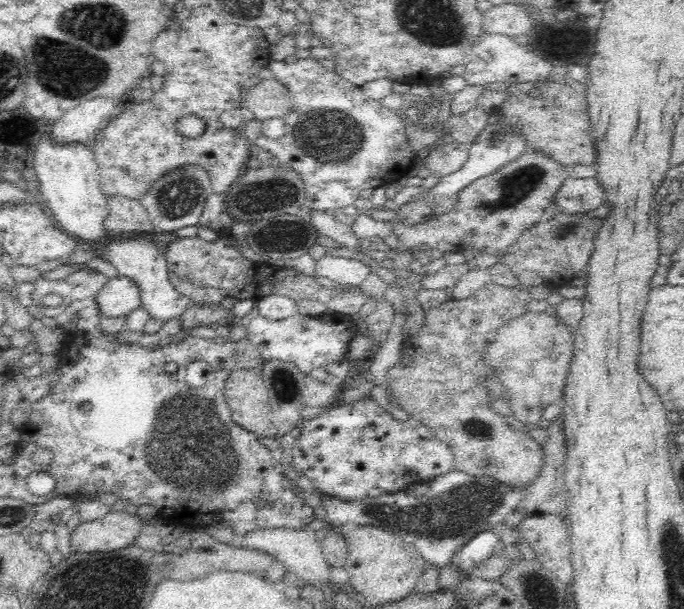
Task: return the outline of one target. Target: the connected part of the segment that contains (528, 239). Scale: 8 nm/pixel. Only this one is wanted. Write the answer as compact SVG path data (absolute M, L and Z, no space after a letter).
M558 210L553 217L546 217L529 226L500 256L500 262L504 263L511 270L511 274L514 274L526 287L540 286L544 280L548 280L538 274L562 274L558 278L552 277L550 284L557 282L571 284L574 274L588 264L590 254L594 250L594 236L598 234L600 226L602 226L602 219L591 218L588 213L566 215Z

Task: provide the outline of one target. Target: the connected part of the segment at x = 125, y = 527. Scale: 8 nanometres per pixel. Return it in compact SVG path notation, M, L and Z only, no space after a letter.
M109 510L103 518L80 523L71 532L73 552L107 552L135 545L145 524L136 514Z

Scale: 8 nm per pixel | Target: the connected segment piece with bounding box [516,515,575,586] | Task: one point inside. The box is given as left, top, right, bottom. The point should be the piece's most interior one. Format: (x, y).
(548, 535)

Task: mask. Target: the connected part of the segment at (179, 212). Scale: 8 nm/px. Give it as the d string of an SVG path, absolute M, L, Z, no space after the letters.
M184 165L163 175L162 178L158 178L158 182L152 182L148 192L139 200L155 230L174 232L179 228L198 224L202 211L205 210L206 200L213 192L206 169L200 165Z

